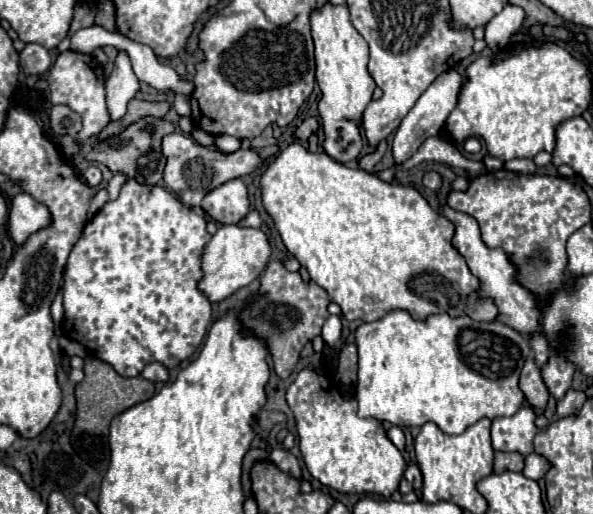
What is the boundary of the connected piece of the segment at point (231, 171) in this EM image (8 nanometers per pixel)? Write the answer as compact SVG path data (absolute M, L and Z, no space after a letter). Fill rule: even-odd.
M173 132L163 138L163 154L167 158L167 166L163 172L163 182L169 190L173 190L183 204L187 206L199 206L205 194L219 188L221 184L241 178L245 174L251 174L255 168L259 168L261 158L251 148L239 148L237 152L221 152L215 146L201 146L197 144L189 134ZM191 162L191 164L189 164Z

